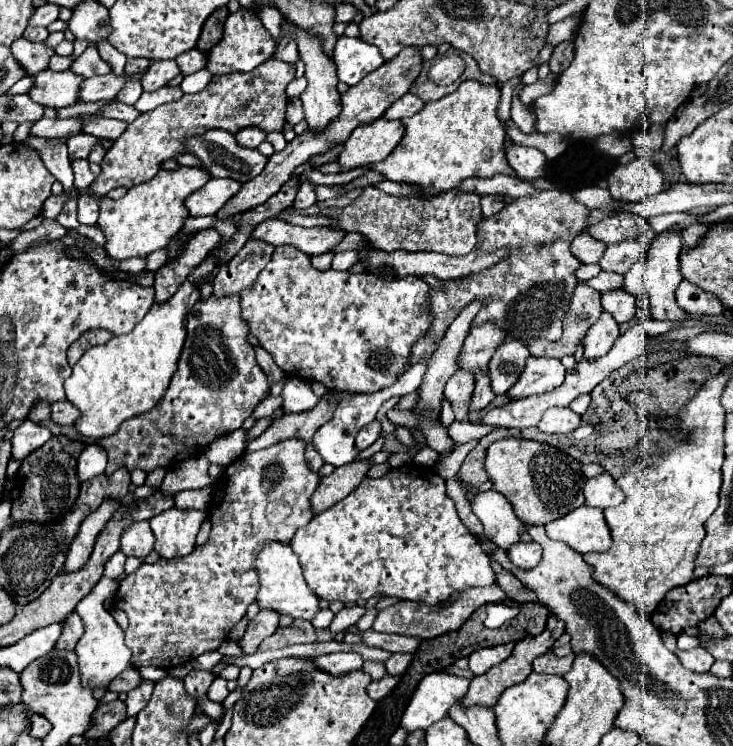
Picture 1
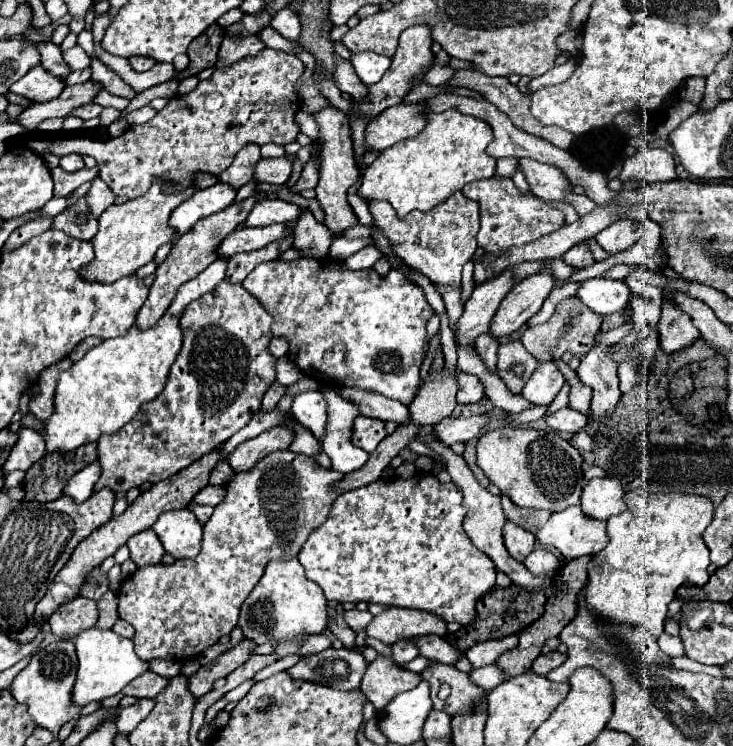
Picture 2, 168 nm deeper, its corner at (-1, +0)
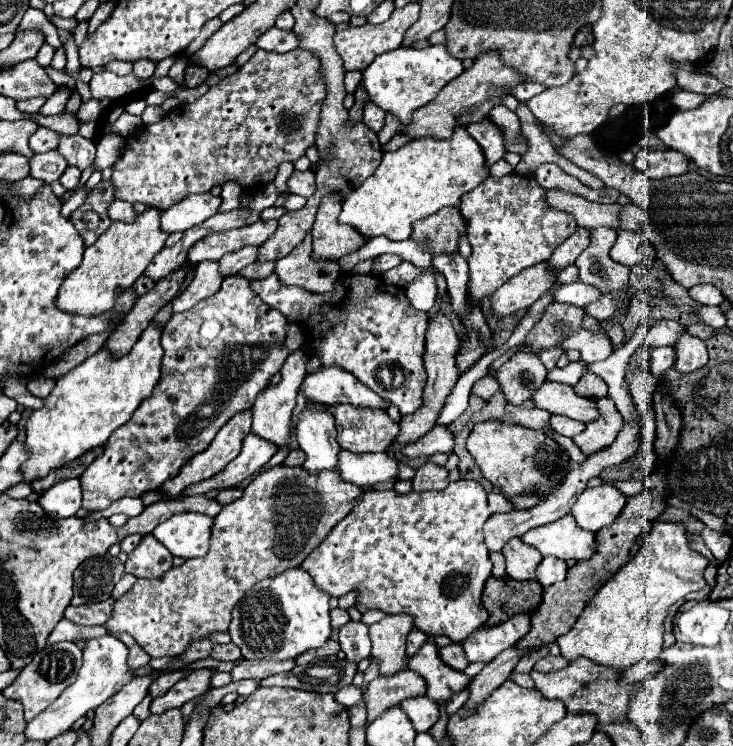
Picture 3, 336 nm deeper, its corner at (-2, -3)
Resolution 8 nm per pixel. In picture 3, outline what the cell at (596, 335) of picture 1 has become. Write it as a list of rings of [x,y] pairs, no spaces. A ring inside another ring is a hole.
[[[609,396],[597,398],[595,404],[597,404],[597,410],[599,410],[599,418],[591,420],[587,424],[587,428],[573,438],[575,444],[587,456],[609,446],[615,440],[615,436],[617,436],[617,432],[621,430],[621,424],[623,424],[619,410],[615,408],[615,402]]]

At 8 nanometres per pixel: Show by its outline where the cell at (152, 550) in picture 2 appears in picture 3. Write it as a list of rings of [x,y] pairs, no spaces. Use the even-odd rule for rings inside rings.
[[[145,534],[143,540],[129,554],[125,572],[137,578],[159,578],[171,568],[171,552],[155,540],[153,534]]]

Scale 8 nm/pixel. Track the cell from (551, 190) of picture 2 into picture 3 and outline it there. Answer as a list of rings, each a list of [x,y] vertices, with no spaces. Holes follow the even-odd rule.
[[[551,188],[545,192],[545,200],[551,208],[567,212],[575,216],[577,224],[583,228],[597,228],[597,226],[617,226],[617,208],[619,204],[597,204],[589,202],[583,196],[565,192],[561,188]]]

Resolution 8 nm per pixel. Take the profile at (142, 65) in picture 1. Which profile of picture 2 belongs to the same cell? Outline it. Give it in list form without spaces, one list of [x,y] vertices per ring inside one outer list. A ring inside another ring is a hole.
[[[130,57],[130,65],[134,71],[148,71],[152,65],[156,65],[156,61],[152,57]]]

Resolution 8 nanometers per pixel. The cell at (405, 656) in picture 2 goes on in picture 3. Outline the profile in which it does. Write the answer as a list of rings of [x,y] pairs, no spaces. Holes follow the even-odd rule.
[[[413,628],[413,632],[411,632],[409,638],[407,638],[407,656],[409,656],[409,658],[415,656],[425,642],[427,642],[427,634],[421,632],[421,630],[417,630],[417,628]]]

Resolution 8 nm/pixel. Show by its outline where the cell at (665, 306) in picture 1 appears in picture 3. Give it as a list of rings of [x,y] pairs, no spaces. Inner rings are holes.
[[[687,328],[679,336],[679,340],[673,344],[673,348],[677,352],[675,368],[681,370],[681,372],[693,372],[693,370],[697,370],[697,368],[701,368],[701,366],[707,364],[705,342],[699,340],[697,336],[691,336],[687,332]]]

